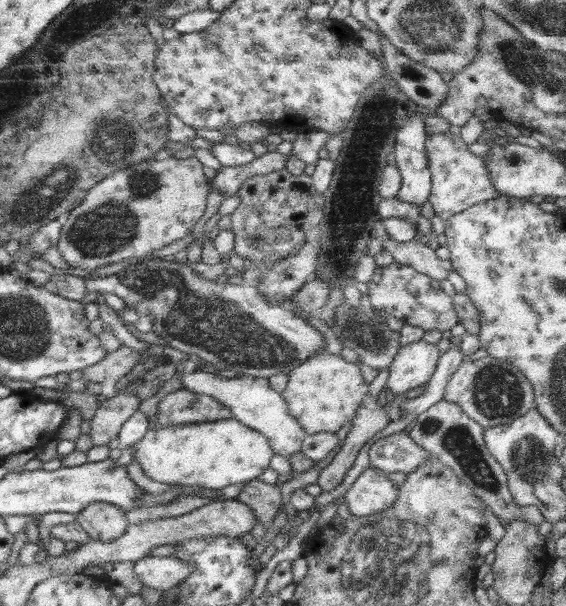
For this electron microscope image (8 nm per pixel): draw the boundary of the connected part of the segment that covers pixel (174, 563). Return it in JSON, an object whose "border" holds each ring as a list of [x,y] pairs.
{"border":[[[147,556],[136,561],[136,574],[150,588],[170,590],[179,586],[192,573],[192,568],[175,557]]]}

